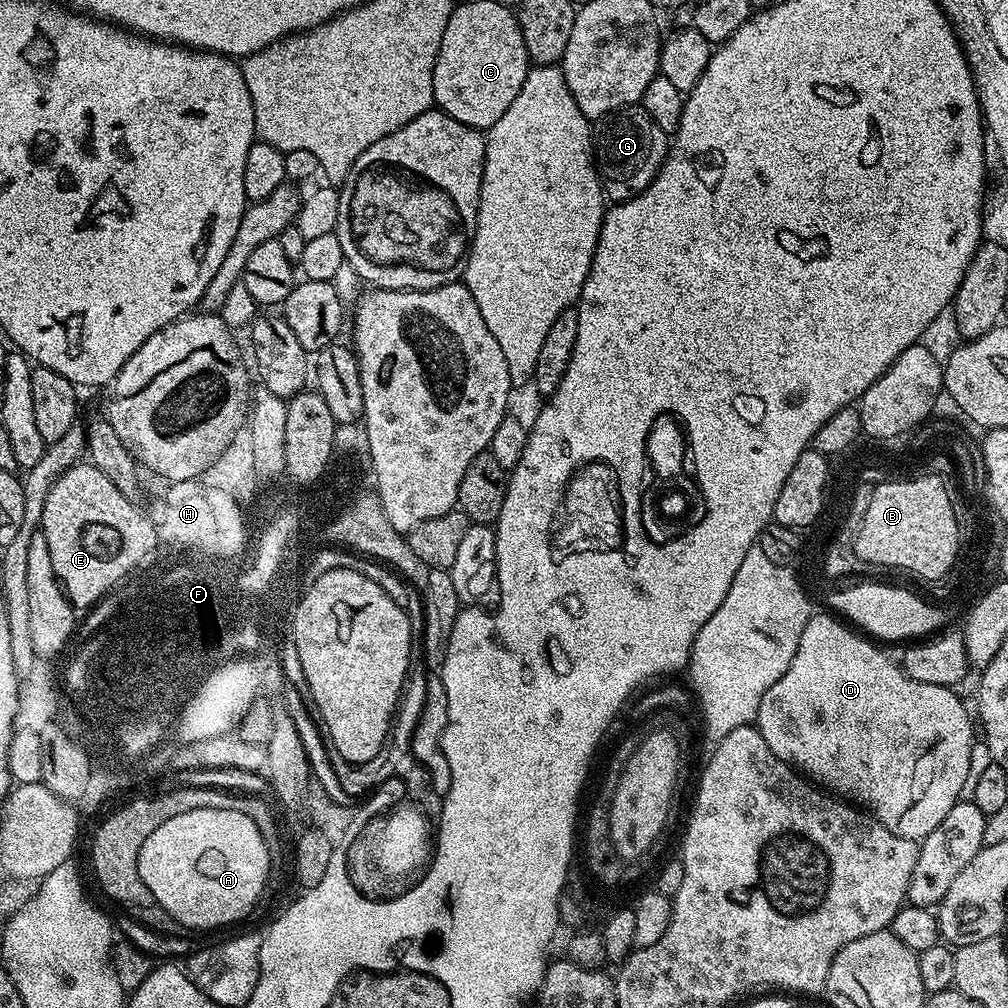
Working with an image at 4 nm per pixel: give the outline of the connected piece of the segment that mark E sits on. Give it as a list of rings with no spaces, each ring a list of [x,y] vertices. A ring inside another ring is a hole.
[[[79,462],[66,470],[53,484],[45,500],[42,510],[39,531],[46,538],[46,546],[50,548],[50,562],[54,566],[54,574],[64,589],[68,603],[73,609],[88,610],[103,598],[104,587],[120,576],[133,561],[142,555],[153,554],[157,547],[157,535],[149,529],[149,517],[136,509],[133,501],[124,497],[120,490],[106,478],[105,474],[91,462]]]

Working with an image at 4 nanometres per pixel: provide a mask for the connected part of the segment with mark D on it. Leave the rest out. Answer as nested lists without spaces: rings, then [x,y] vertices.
[[[827,611],[809,615],[806,630],[802,630],[802,638],[798,638],[798,650],[782,678],[762,694],[762,702],[758,706],[758,714],[754,721],[759,728],[762,738],[766,738],[766,746],[778,754],[787,764],[792,765],[797,772],[803,774],[809,781],[815,782],[821,789],[827,790],[831,795],[861,809],[867,810],[875,816],[876,821],[890,834],[898,834],[902,838],[921,841],[927,838],[938,826],[942,826],[942,818],[950,814],[955,804],[961,803],[962,786],[970,770],[970,754],[974,743],[972,736],[972,720],[964,709],[964,704],[955,696],[955,691],[946,686],[930,686],[930,682],[914,682],[904,672],[899,663],[896,664],[880,648],[875,648],[871,639],[865,638],[859,631],[853,630],[843,619],[829,614]]]

